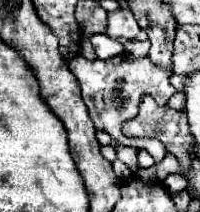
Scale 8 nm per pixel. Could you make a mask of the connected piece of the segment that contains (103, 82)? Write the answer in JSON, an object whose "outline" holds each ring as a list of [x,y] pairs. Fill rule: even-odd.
{"outline":[[[127,52],[119,54],[111,60],[87,60],[83,56],[75,56],[73,60],[69,60],[69,68],[81,86],[81,96],[89,108],[89,116],[91,116],[95,128],[105,130],[115,142],[119,142],[123,146],[147,150],[154,161],[159,164],[167,154],[165,146],[155,138],[125,136],[123,124],[125,124],[125,120],[129,120],[131,116],[135,116],[139,112],[139,104],[141,104],[143,96],[153,96],[157,102],[167,102],[173,96],[175,88],[169,84],[171,74],[165,72],[163,68],[157,68],[157,64],[153,64],[149,58],[137,58],[133,54],[127,54]],[[119,82],[125,84],[125,92],[115,92],[115,90],[119,90],[119,86],[117,86]]]}

